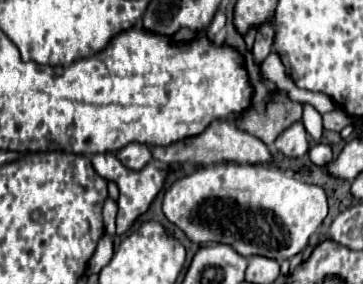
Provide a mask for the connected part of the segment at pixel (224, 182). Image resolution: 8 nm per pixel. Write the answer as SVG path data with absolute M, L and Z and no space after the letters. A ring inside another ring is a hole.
M220 163L212 167L200 167L192 175L178 179L164 195L162 203L164 215L168 221L178 225L194 243L226 243L232 245L240 255L264 255L276 261L290 259L300 253L308 237L318 231L324 217L328 215L326 193L318 185L310 185L304 179L296 177L292 171L268 169L264 165L238 165L238 163Z

